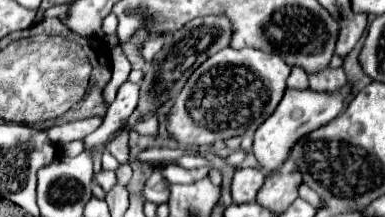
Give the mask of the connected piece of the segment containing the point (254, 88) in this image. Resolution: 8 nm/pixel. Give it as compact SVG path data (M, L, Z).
M253 47L221 49L193 71L185 87L181 89L179 97L173 101L173 107L165 119L169 137L181 145L213 145L215 141L225 141L229 137L245 135L245 131L255 131L279 105L289 73L291 67L283 59L279 59L279 55L271 55Z

